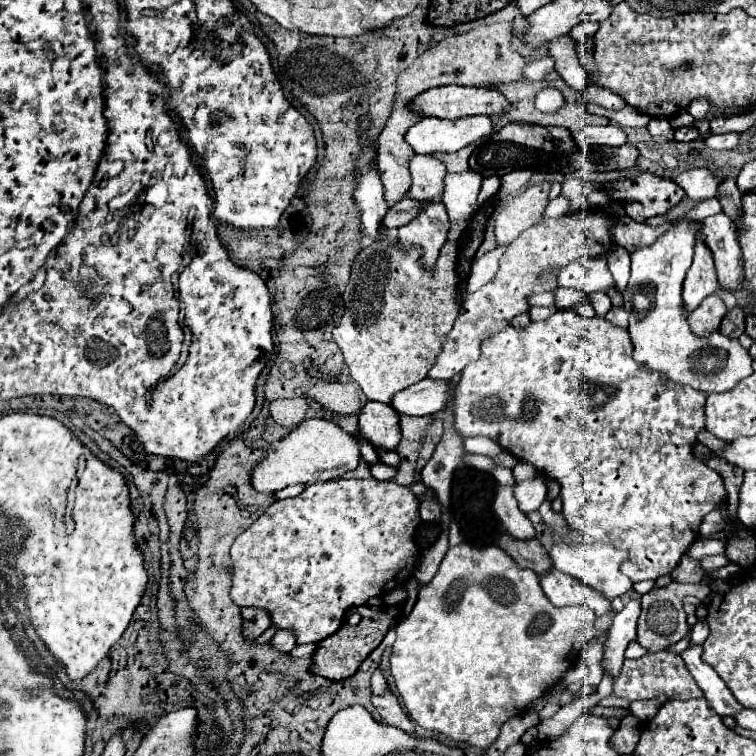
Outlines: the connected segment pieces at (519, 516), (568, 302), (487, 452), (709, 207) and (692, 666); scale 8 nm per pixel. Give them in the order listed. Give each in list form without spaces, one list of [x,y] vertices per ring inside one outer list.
[[[497,486],[497,494],[495,494],[495,502],[493,502],[493,512],[495,516],[503,522],[503,526],[507,528],[507,532],[513,538],[535,538],[535,528],[531,524],[531,520],[519,510],[513,490],[509,486]]]
[[[559,288],[559,290],[555,290],[555,298],[557,298],[557,306],[563,310],[577,306],[577,290]]]
[[[465,438],[465,450],[483,456],[495,456],[501,452],[501,446],[497,442],[491,442],[491,438]]]
[[[711,198],[711,200],[705,200],[705,202],[699,202],[697,206],[693,206],[685,218],[695,218],[695,220],[705,220],[707,216],[713,216],[721,212],[721,206],[719,206],[719,200],[717,198]]]
[[[689,646],[681,656],[683,656],[689,672],[693,674],[697,686],[703,690],[709,706],[719,716],[735,716],[735,714],[739,714],[739,710],[743,710],[743,706],[735,700],[733,692],[719,678],[719,674],[701,660],[701,654],[703,654],[701,646]]]

